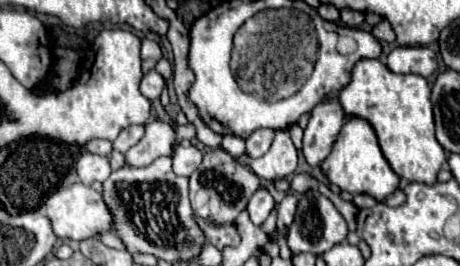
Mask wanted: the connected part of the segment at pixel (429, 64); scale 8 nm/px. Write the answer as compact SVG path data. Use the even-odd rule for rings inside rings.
M395 47L387 55L387 67L393 73L417 73L429 77L437 69L437 59L429 47Z

